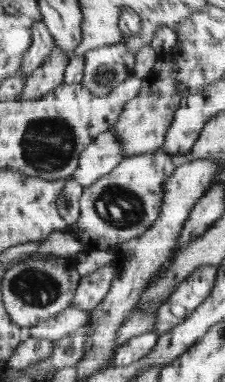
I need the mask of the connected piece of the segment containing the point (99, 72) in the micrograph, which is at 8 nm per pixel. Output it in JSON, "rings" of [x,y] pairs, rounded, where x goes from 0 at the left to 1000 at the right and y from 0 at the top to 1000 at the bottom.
{"rings":[[[547,110],[404,131],[378,141],[382,178],[360,220],[427,254],[476,254],[596,196],[600,152],[604,144]]]}

